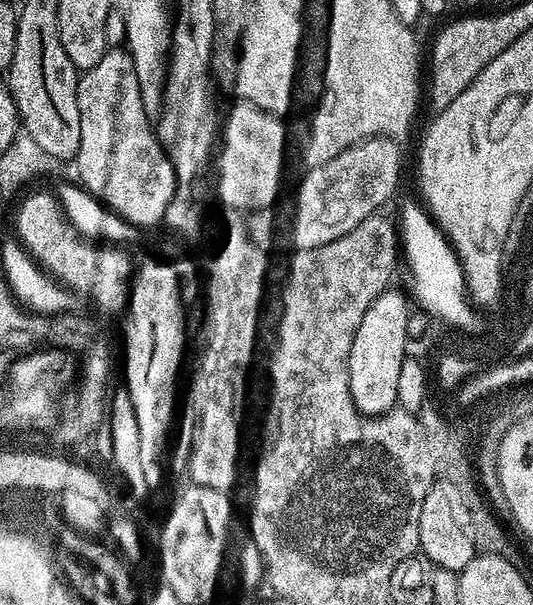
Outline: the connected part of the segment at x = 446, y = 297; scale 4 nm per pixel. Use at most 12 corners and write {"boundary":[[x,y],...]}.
{"boundary":[[419,199],[401,206],[410,296],[480,330],[460,260]]}

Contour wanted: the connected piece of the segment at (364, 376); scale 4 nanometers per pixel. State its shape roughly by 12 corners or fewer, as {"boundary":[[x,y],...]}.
{"boundary":[[385,290],[350,348],[360,412],[397,407],[410,300]]}

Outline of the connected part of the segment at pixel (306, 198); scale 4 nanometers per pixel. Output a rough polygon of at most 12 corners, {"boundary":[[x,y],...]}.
{"boundary":[[371,136],[308,168],[292,204],[249,211],[265,250],[314,250],[373,219],[400,148]]}

